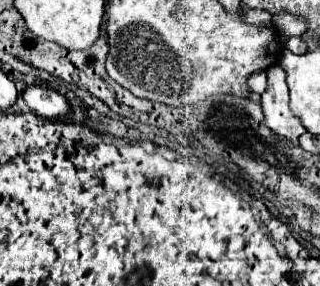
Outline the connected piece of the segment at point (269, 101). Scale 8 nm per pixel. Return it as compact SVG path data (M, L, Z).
M272 66L266 70L268 76L268 88L262 94L262 110L266 118L266 126L278 134L290 140L292 144L298 144L300 134L304 134L304 126L300 120L294 118L290 106L288 106L288 86L286 86L286 74L280 66Z

